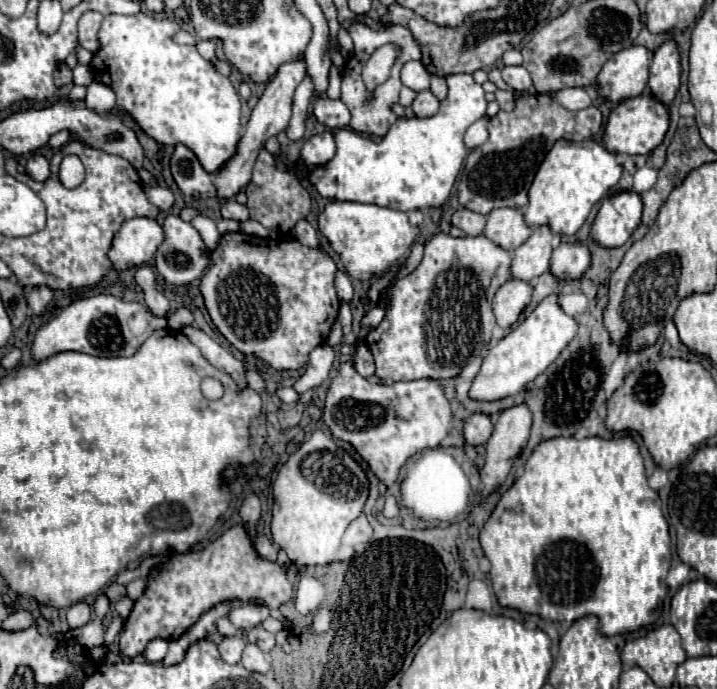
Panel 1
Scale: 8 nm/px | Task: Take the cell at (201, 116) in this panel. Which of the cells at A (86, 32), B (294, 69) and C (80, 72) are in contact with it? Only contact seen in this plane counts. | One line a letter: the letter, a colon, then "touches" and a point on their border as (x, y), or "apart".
A: touches (97, 34)
B: touches (234, 152)
C: touches (91, 72)

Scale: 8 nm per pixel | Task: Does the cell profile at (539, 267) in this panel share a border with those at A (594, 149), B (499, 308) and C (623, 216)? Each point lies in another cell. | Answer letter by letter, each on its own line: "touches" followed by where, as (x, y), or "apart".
A: touches (548, 227)
B: touches (520, 279)
C: apart

